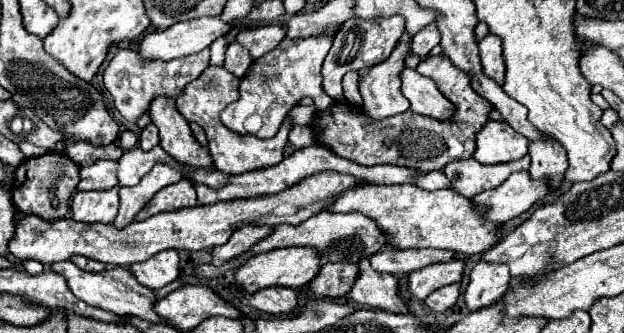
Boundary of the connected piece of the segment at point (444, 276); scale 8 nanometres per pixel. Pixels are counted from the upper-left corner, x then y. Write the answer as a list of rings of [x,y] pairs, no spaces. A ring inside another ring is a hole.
[[[454,257],[448,263],[436,263],[410,273],[410,293],[416,299],[424,299],[434,289],[440,289],[452,281],[460,283],[464,275],[464,265],[466,265],[464,257]]]

